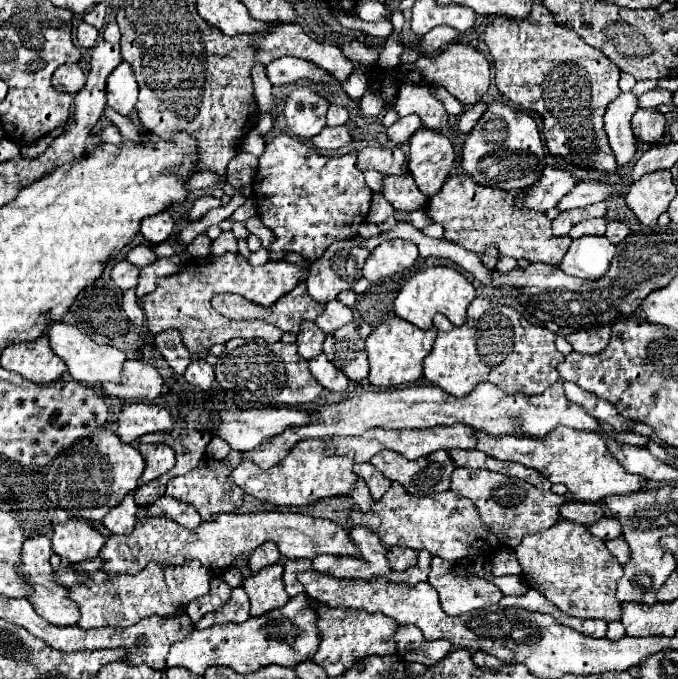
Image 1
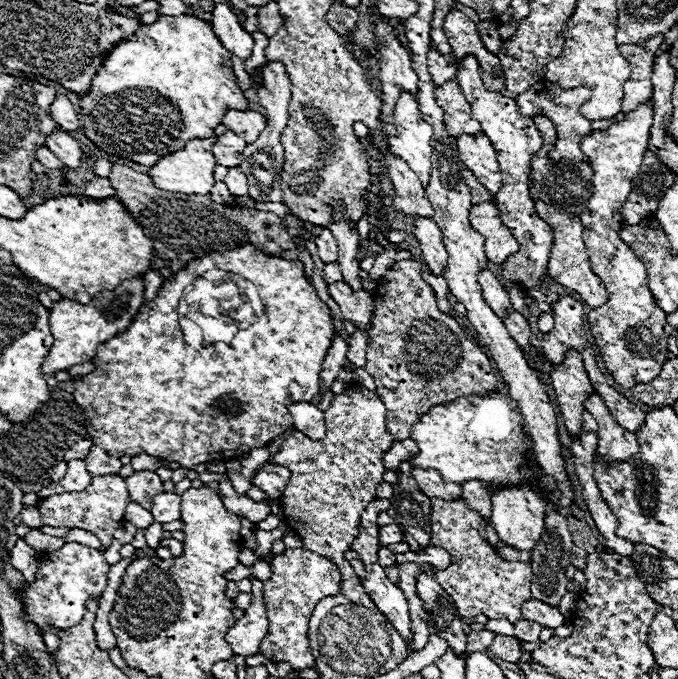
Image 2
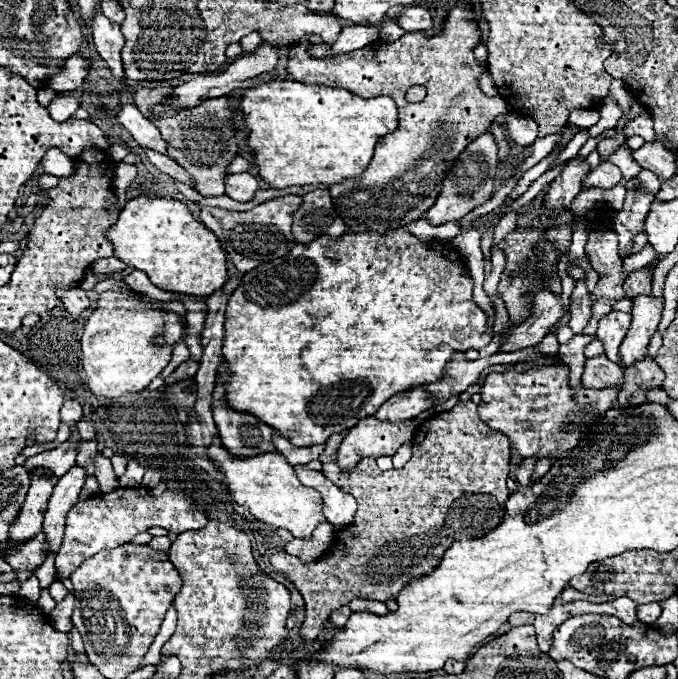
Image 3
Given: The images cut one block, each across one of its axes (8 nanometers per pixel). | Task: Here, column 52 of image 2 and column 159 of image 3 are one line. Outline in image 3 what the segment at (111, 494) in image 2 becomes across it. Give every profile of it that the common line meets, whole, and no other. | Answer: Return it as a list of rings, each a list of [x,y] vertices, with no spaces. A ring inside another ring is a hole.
[[[116,488],[114,492],[94,496],[90,500],[78,502],[72,508],[72,514],[66,516],[66,528],[64,528],[64,542],[60,552],[56,554],[56,568],[58,568],[58,580],[70,578],[70,574],[90,556],[94,556],[98,550],[116,548],[122,544],[130,544],[132,538],[140,532],[146,532],[148,528],[160,526],[174,534],[186,532],[186,530],[200,530],[208,524],[208,514],[198,508],[192,498],[184,492],[166,490],[160,496],[154,496],[150,490],[142,488]]]

